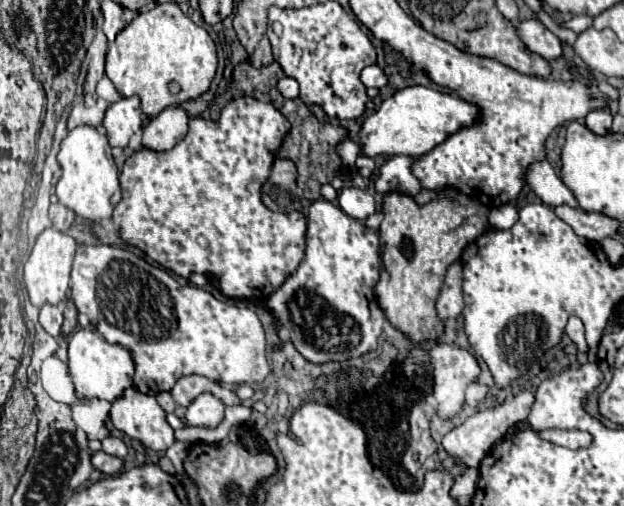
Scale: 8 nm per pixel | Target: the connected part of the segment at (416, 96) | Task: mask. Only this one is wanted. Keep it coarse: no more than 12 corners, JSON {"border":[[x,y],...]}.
{"border":[[409,86],[359,130],[361,156],[433,150],[477,118],[456,92]]}

